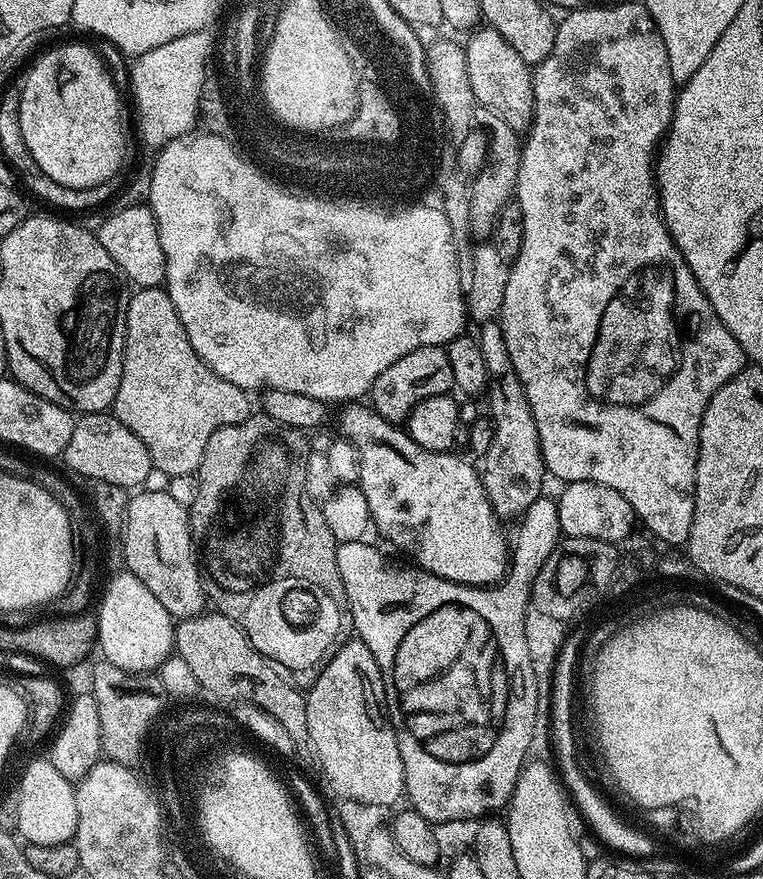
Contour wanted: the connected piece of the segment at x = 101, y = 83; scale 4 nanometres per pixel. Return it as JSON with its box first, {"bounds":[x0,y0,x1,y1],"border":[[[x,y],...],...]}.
{"bounds":[20,44,124,188],"border":[[[64,44],[44,52],[20,84],[22,138],[40,169],[67,188],[93,188],[119,177],[124,164],[124,124],[120,121],[120,92],[106,65],[84,44]]]}

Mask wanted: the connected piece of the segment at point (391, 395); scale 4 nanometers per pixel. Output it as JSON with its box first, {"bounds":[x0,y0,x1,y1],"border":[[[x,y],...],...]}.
{"bounds":[370,346,454,422],"border":[[[426,346],[398,358],[394,366],[389,366],[382,370],[382,374],[378,374],[370,393],[370,404],[382,418],[404,422],[414,410],[414,406],[418,406],[418,402],[426,398],[449,395],[453,388],[454,370],[450,370],[447,351],[440,346]]]}

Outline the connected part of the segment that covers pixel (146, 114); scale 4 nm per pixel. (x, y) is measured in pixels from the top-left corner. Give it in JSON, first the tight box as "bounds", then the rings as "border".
{"bounds":[131,36,208,150],"border":[[[186,36],[188,40],[174,38],[174,42],[166,42],[168,48],[158,46],[160,52],[150,50],[131,61],[132,96],[140,119],[140,136],[153,150],[177,140],[178,132],[187,135],[189,120],[193,120],[192,108],[198,108],[196,92],[200,92],[200,68],[204,68],[208,40],[204,40],[204,36]]]}

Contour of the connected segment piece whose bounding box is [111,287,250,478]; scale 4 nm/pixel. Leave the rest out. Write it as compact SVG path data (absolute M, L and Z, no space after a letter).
M163 287L141 288L129 295L122 378L111 411L126 430L138 434L150 454L153 468L162 470L170 478L178 474L193 475L202 462L210 434L221 426L241 424L248 419L248 396L245 389L234 386L234 382L226 382L226 378L214 374L214 370L202 362L194 346L190 346L186 330L178 318L178 310L174 310L174 302L170 302Z

